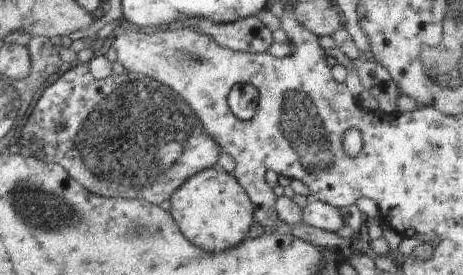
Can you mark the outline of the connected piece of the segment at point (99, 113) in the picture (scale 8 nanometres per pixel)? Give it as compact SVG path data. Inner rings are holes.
M87 63L83 65L79 64L69 69L43 91L40 99L35 103L33 112L25 122L23 129L21 129L21 133L23 138L34 140L42 147L42 150L36 153L38 160L43 160L45 163L61 165L61 167L63 167L75 181L78 181L87 189L87 191L108 198L141 198L158 206L161 205L165 199L170 199L171 194L173 194L178 187L181 187L191 176L198 174L200 171L217 167L217 159L219 159L219 155L221 155L223 151L222 147L218 143L215 143L215 140L210 135L207 135L203 124L199 121L195 112L187 105L187 102L184 102L184 99L179 97L179 94L175 93L171 88L137 72L125 72L125 74L120 75L111 74L109 77L102 80L95 79L95 77L91 75ZM57 123L61 123L63 126L61 131L56 131L55 126Z

